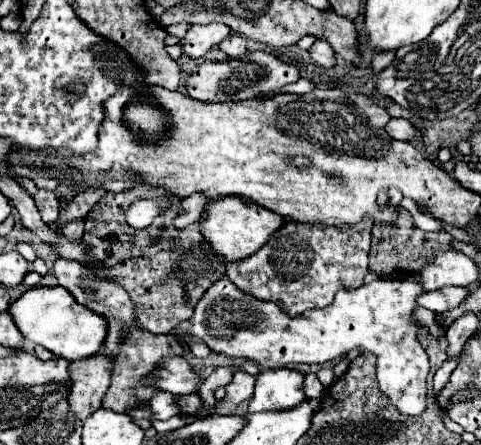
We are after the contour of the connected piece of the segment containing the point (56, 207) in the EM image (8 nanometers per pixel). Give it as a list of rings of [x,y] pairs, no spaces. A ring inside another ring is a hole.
[[[24,180],[20,182],[20,186],[24,190],[28,190],[28,194],[32,194],[36,198],[38,210],[42,214],[42,220],[46,224],[54,224],[58,220],[58,212],[60,212],[60,200],[52,190],[40,190],[32,180]]]

